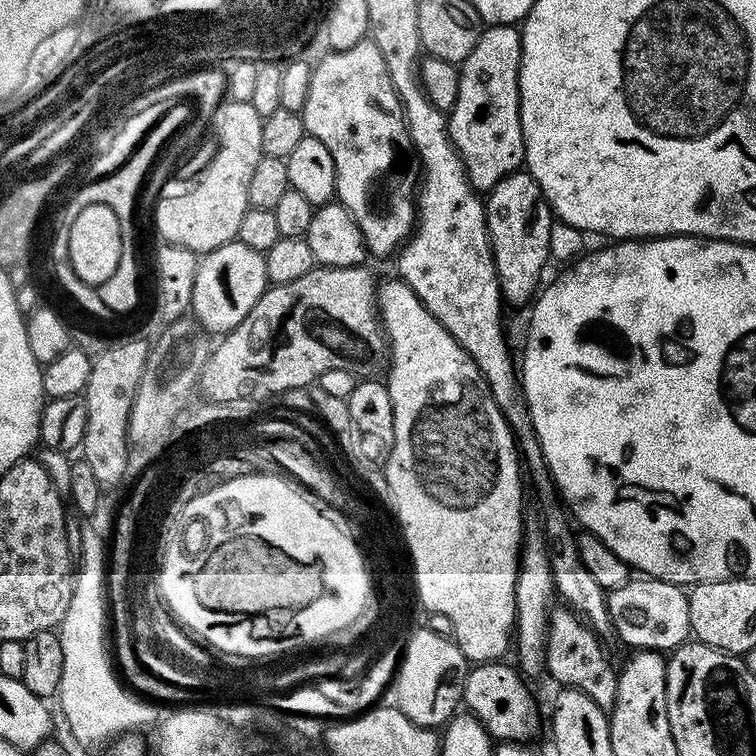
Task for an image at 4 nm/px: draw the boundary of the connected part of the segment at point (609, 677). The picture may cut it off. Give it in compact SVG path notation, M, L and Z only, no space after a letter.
M561 608L562 610L553 609L548 616L545 635L545 669L547 675L552 676L561 687L578 689L580 692L593 698L594 702L598 702L599 708L611 713L614 702L617 700L617 669L612 668L608 659L604 654L603 643L596 633L584 624L583 620L576 615L571 609Z

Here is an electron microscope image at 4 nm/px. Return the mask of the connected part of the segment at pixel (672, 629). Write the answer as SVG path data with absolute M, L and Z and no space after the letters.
M629 578L622 586L611 589L607 597L616 640L629 644L629 649L668 654L689 639L692 627L688 592L681 585L651 578Z

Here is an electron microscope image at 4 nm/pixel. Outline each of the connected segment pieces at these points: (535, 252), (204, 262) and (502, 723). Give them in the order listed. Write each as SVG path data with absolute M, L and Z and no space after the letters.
M521 170L507 175L487 193L485 212L501 295L507 303L527 305L539 289L542 268L550 260L550 226L554 217L548 201L536 180Z
M239 242L223 244L199 257L197 276L194 278L191 315L195 323L199 327L201 324L206 331L227 334L240 325L246 314L250 314L250 310L268 287L263 252L250 250L250 246L242 246Z
M480 662L469 667L465 678L463 707L484 723L496 742L532 742L540 728L540 708L528 689L529 681L505 662Z

